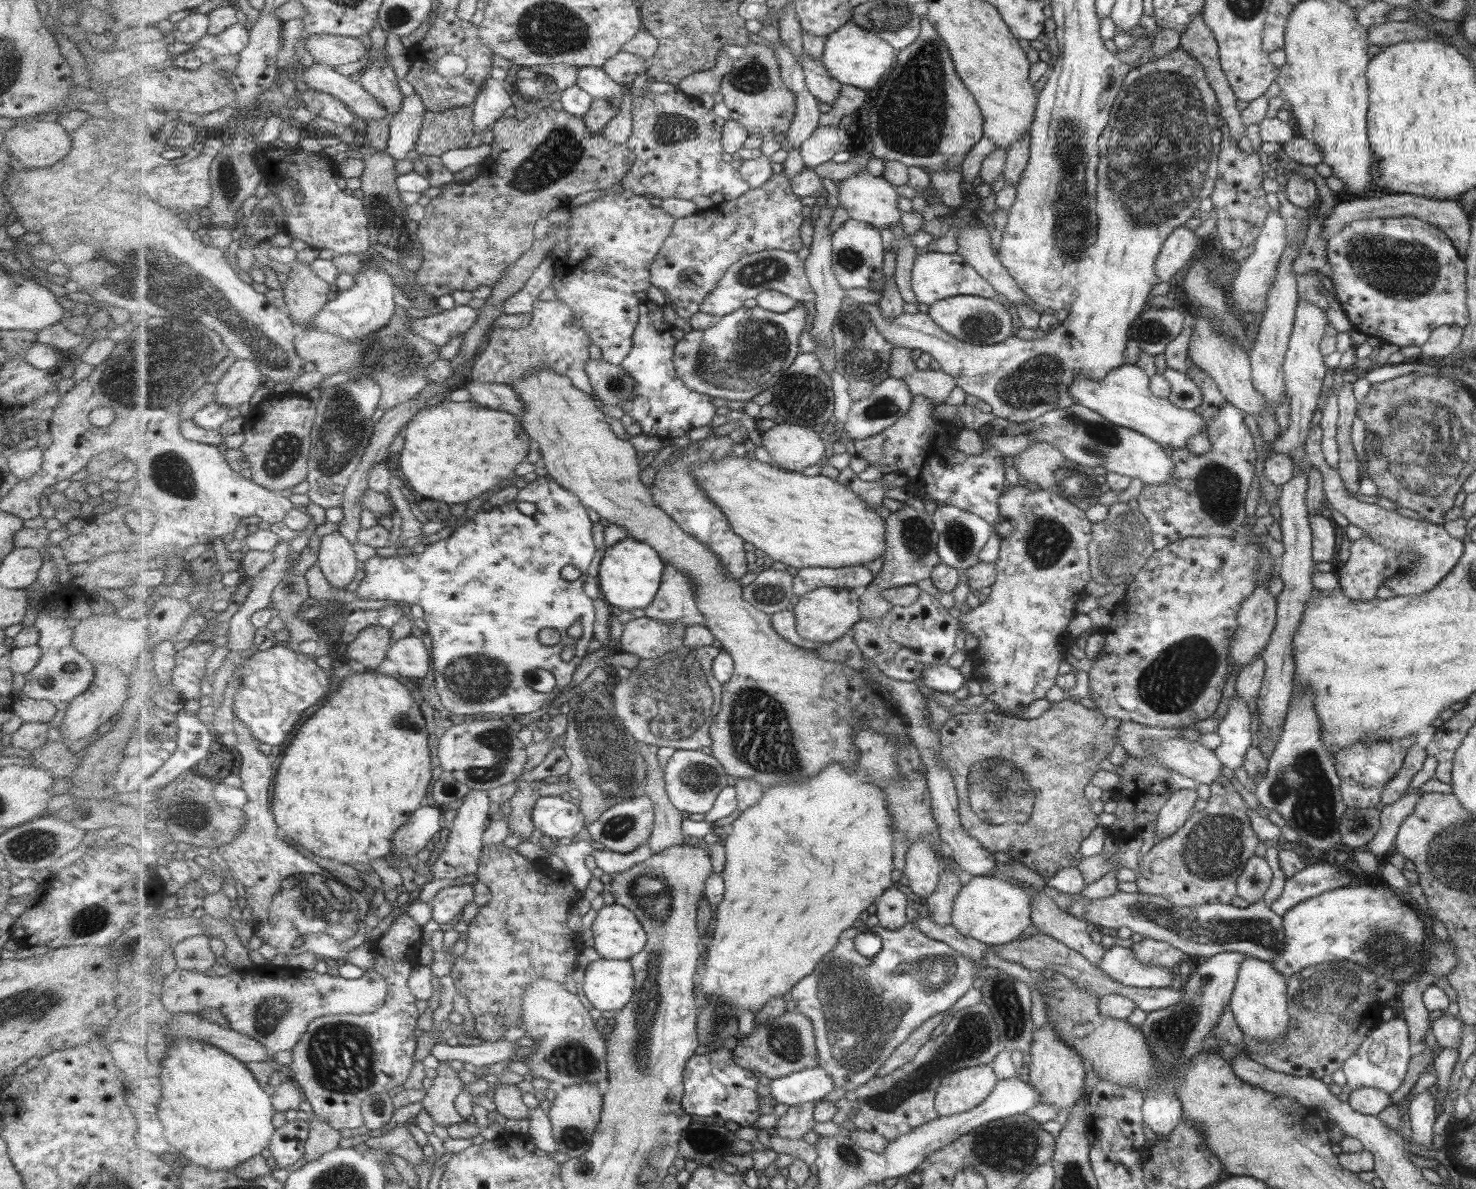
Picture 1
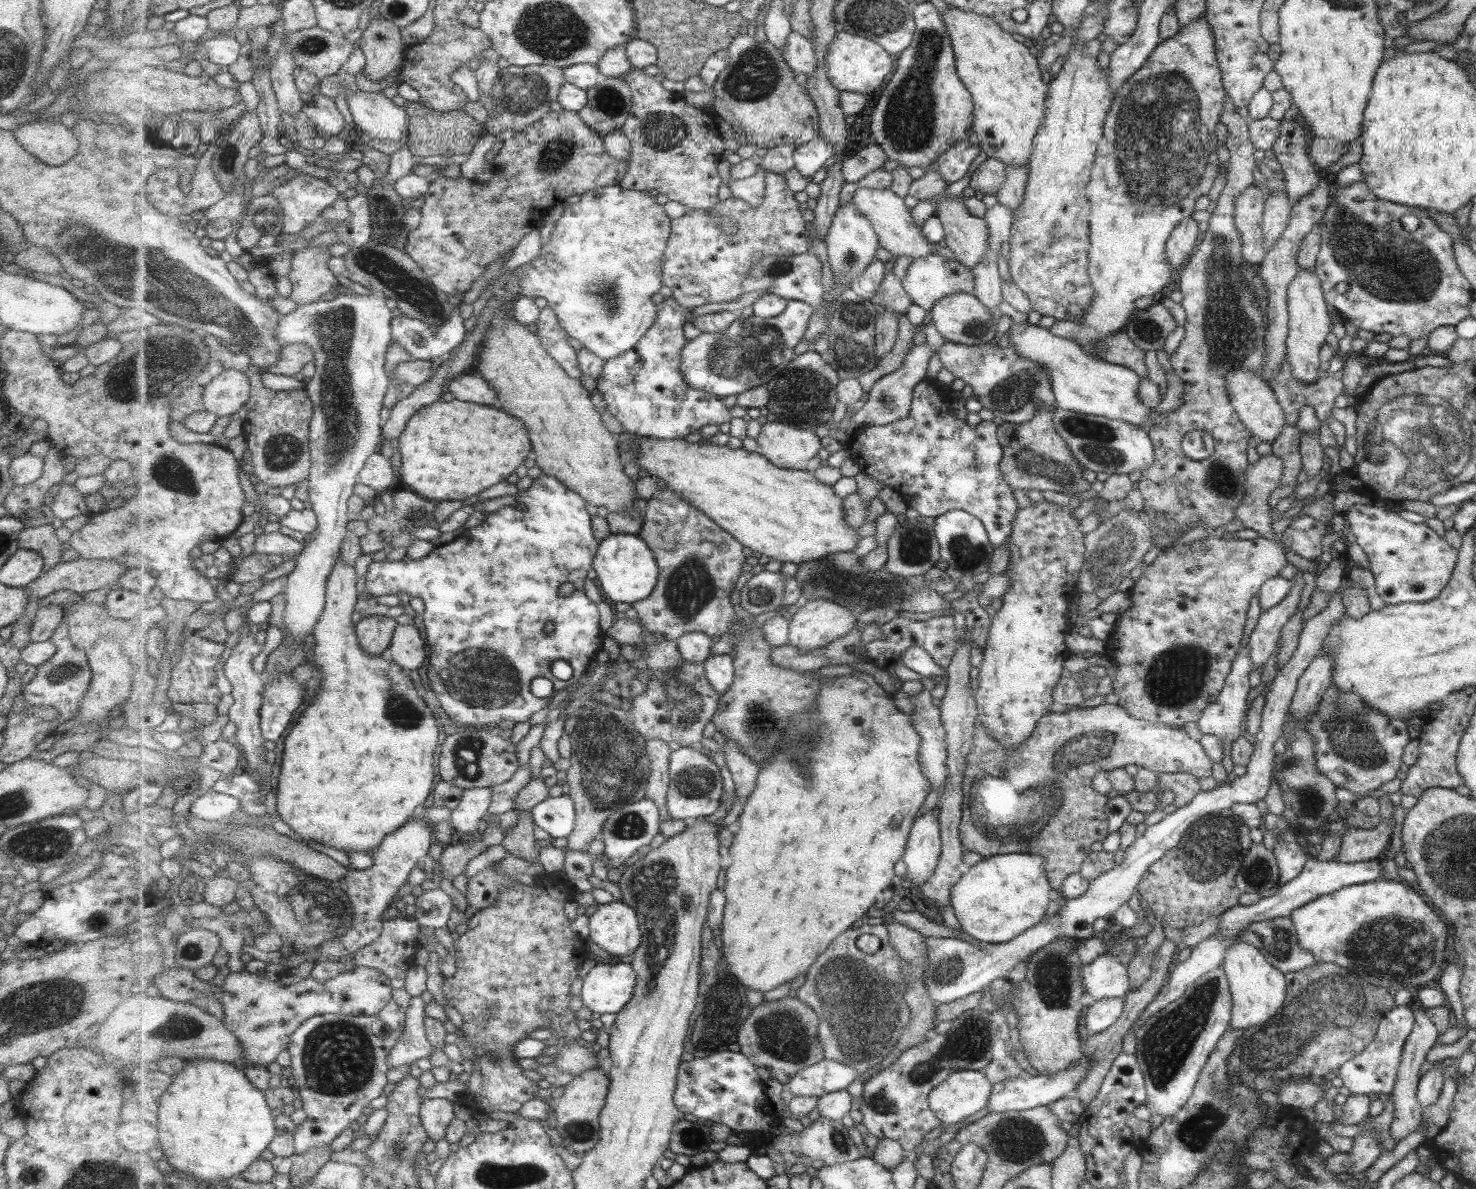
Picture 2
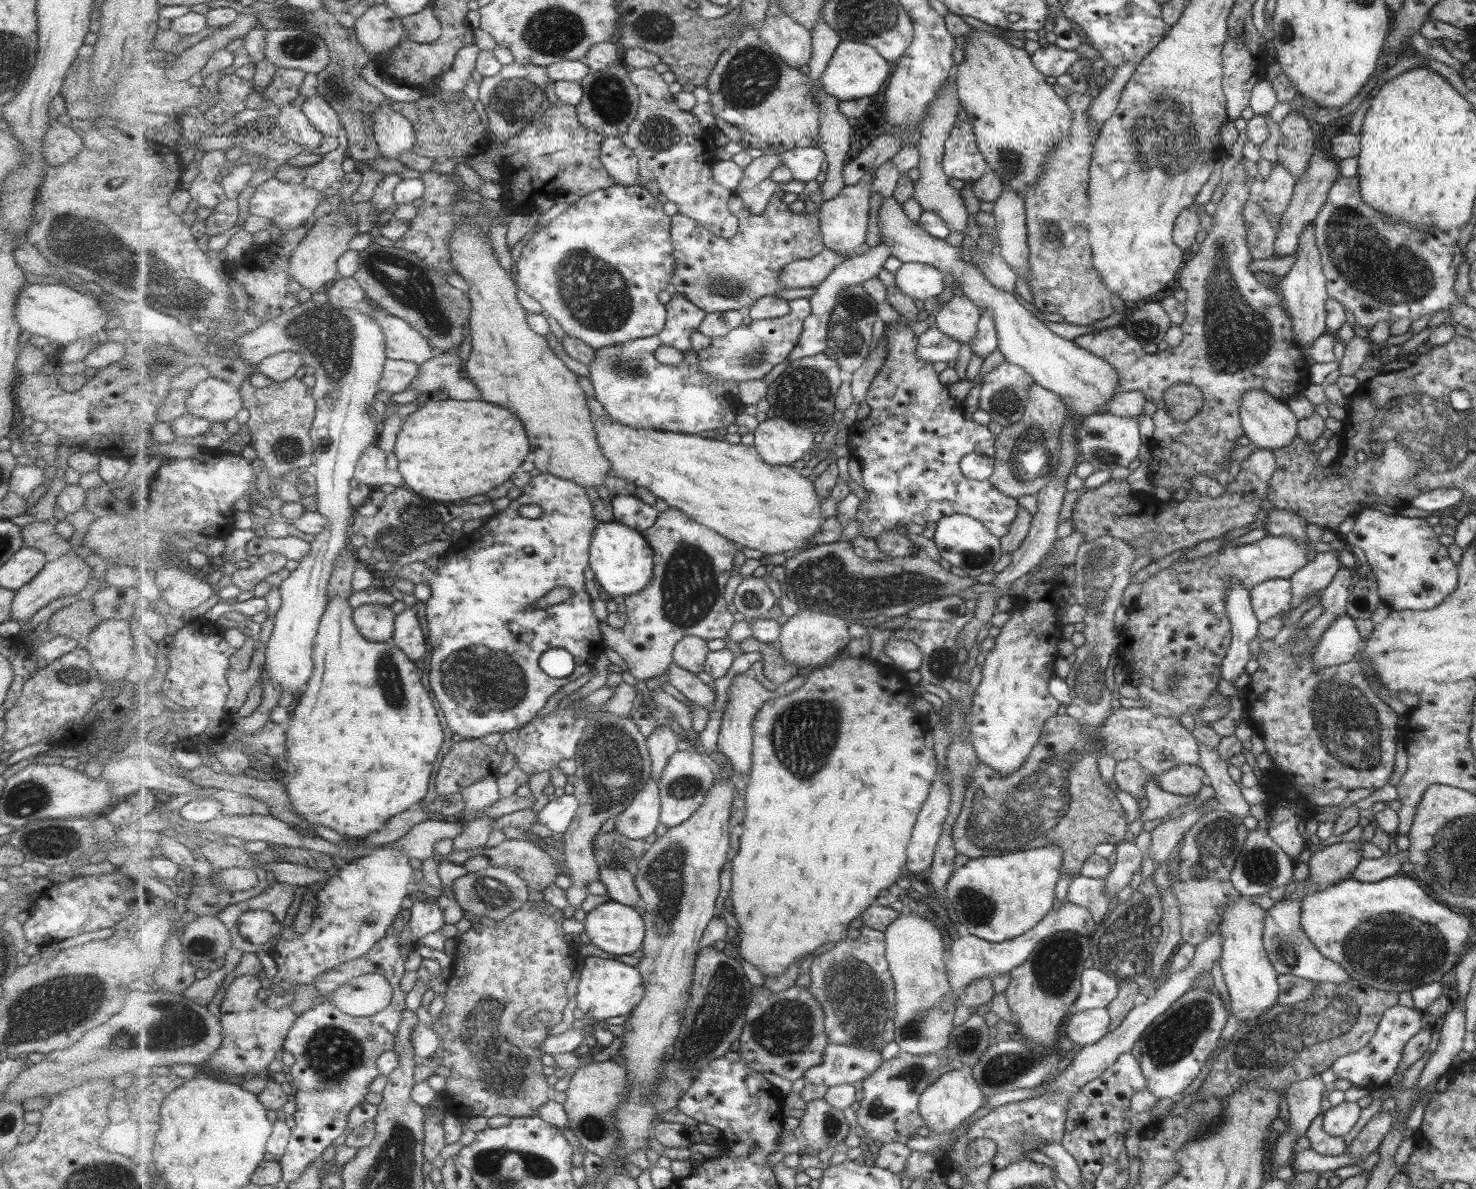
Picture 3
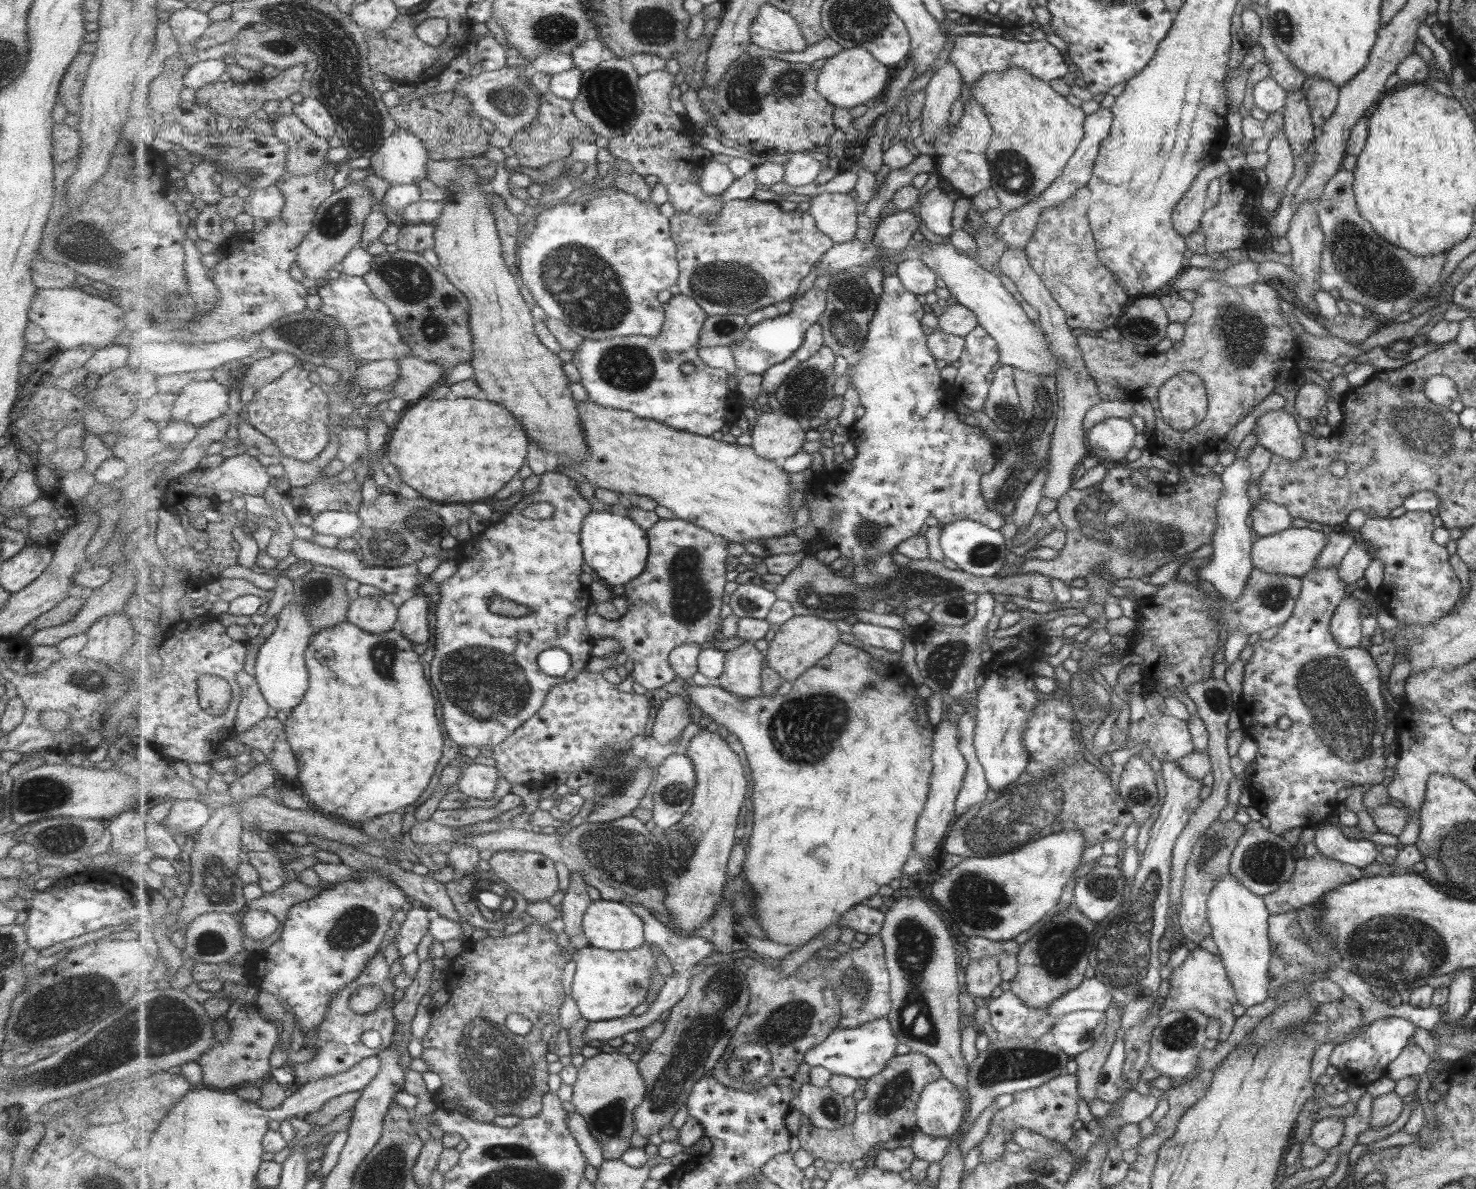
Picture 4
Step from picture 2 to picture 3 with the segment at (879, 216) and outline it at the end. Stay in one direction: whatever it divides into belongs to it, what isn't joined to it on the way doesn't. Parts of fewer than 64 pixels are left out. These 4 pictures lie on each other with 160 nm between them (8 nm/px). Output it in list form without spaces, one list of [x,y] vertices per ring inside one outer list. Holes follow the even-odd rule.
[[[894,196],[886,198],[883,203],[880,225],[882,240],[891,247],[893,256],[899,261],[931,265],[939,269],[941,274],[950,274],[964,297],[979,311],[986,310],[990,314],[996,334],[996,347],[1004,360],[1020,366],[1031,376],[1033,383],[1055,391],[1065,406],[1069,406],[1069,410],[1078,417],[1095,413],[1097,407],[1104,405],[1115,393],[1117,374],[1109,363],[1087,350],[1081,350],[1081,347],[1071,340],[1063,339],[1049,331],[1043,322],[1021,306],[1018,297],[994,287],[973,263],[963,262],[959,247],[947,244],[944,239],[935,238],[919,221],[915,222],[906,216],[901,203]]]

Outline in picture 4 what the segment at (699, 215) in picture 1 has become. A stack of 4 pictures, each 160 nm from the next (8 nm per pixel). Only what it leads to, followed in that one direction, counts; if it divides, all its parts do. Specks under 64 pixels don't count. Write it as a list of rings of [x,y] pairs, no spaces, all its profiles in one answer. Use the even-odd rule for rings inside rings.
[[[733,200],[724,205],[714,221],[678,211],[670,222],[678,246],[681,273],[677,285],[680,293],[696,299],[710,316],[738,314],[748,317],[772,304],[789,302],[798,294],[803,278],[807,278],[814,271],[813,266],[836,245],[816,225],[816,218],[808,210],[796,208],[785,212],[773,201]]]

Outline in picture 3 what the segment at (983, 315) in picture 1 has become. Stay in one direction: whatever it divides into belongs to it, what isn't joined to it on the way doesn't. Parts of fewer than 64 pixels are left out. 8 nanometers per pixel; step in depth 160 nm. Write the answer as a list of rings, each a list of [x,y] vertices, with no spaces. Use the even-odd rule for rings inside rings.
[[[964,295],[945,297],[936,313],[935,324],[945,336],[960,343],[969,342],[976,336],[981,312]]]

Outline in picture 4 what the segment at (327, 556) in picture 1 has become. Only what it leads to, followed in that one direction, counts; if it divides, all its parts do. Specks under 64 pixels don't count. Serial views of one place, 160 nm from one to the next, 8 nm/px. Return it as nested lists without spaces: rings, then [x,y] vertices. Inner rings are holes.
[[[349,622],[328,628],[313,636],[310,646],[306,650],[306,666],[310,674],[310,687],[305,693],[303,702],[292,709],[291,714],[284,723],[286,724],[288,741],[291,743],[299,764],[300,773],[297,779],[304,788],[302,794],[320,812],[347,822],[347,824],[350,822],[355,822],[355,824],[361,822],[363,824],[382,814],[400,814],[405,806],[417,802],[419,796],[431,784],[431,780],[433,780],[433,776],[437,772],[437,766],[439,766],[439,762],[443,758],[445,736],[443,736],[443,730],[441,730],[441,722],[437,720],[437,698],[433,696],[433,686],[427,680],[425,666],[421,664],[421,658],[415,652],[415,645],[412,640],[409,640],[401,631],[397,631],[396,628],[389,632],[370,633],[369,631],[361,630],[361,627],[354,626]]]

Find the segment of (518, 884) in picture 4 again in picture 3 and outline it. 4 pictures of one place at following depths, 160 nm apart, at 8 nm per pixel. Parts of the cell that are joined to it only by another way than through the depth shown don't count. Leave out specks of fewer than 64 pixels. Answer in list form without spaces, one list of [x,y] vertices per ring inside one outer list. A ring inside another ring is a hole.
[[[532,837],[529,841],[518,840],[505,840],[496,847],[490,847],[485,849],[482,854],[474,855],[468,858],[461,864],[467,871],[467,873],[475,873],[480,869],[486,869],[489,867],[505,867],[505,870],[513,870],[527,881],[528,887],[537,892],[545,892],[551,884],[555,884],[557,880],[557,865],[555,860],[543,851],[541,847],[538,847],[535,839]]]

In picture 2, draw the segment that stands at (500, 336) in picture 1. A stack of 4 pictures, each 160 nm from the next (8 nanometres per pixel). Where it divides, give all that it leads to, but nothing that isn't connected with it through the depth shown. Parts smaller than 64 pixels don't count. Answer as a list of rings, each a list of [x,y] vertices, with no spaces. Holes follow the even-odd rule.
[[[546,306],[542,309],[537,326],[537,334],[546,346],[549,354],[560,362],[560,365],[574,378],[581,378],[583,373],[580,367],[578,351],[567,342],[568,332],[558,321],[555,310]]]

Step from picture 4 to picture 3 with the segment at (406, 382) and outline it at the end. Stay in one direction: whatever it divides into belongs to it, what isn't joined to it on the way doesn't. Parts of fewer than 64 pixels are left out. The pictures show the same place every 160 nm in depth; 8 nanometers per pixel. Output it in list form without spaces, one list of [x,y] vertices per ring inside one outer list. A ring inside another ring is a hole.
[[[453,348],[450,352],[447,353],[437,353],[435,357],[423,364],[419,365],[418,377],[412,382],[411,385],[408,386],[411,390],[416,390],[417,392],[422,392],[423,397],[434,396],[436,393],[440,391],[445,391],[448,393],[448,397],[451,399],[455,399],[458,401],[468,401],[477,396],[477,393],[480,393],[480,397],[477,399],[481,399],[482,395],[478,388],[470,381],[470,379],[465,375],[465,365],[461,363],[461,358],[459,358],[459,350],[457,348]]]

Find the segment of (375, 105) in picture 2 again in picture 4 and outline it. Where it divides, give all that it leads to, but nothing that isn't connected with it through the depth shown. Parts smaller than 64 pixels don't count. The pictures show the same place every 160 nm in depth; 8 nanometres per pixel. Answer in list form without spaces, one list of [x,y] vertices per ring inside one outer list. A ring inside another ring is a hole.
[[[397,128],[383,147],[371,158],[371,171],[391,187],[397,184],[418,185],[428,178],[429,151],[413,133]]]

